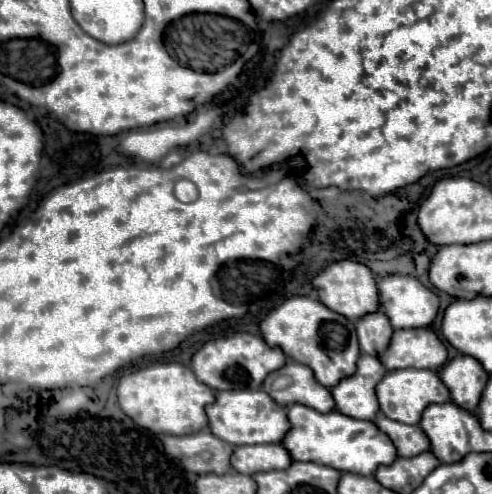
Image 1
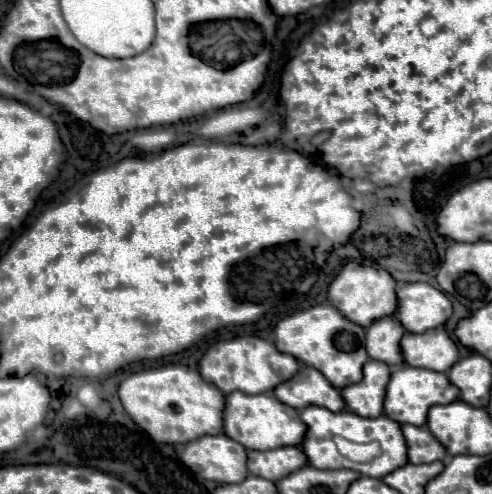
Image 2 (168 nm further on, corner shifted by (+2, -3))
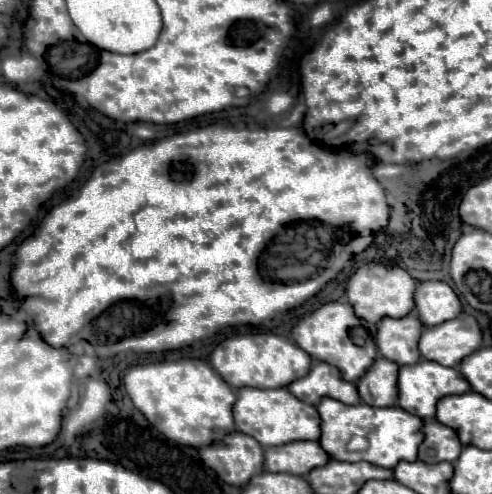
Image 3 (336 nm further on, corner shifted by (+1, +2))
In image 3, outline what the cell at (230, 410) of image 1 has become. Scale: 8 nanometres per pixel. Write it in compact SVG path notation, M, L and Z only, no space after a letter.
M241 387L233 405L233 419L237 431L255 437L263 447L291 443L291 441L317 441L321 435L321 419L317 409L309 403L301 403L295 395L283 389L255 389Z

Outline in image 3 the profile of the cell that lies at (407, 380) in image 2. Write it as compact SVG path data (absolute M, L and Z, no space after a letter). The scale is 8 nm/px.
M423 359L419 363L415 363L415 365L403 365L399 369L397 387L399 387L399 401L397 401L397 405L401 409L405 409L407 413L417 415L421 419L433 419L435 417L435 405L437 405L437 401L441 397L459 395L459 393L467 393L469 391L469 383L459 373L459 369L445 367L445 365L439 365L435 361L423 361Z

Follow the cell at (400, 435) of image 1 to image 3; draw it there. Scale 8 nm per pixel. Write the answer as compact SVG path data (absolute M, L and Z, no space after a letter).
M427 419L423 421L423 435L425 441L419 447L419 459L423 463L455 461L459 457L463 445L451 427L445 427L435 419Z

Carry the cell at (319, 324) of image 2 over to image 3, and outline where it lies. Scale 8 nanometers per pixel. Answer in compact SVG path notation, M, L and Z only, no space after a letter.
M331 301L321 305L317 311L303 317L293 327L291 335L293 335L293 341L305 353L309 353L317 361L325 361L337 367L341 377L345 377L351 383L355 383L371 367L373 359L377 357L377 347L375 347L375 339L373 339L373 331L369 323L363 319L357 319L349 303L345 301Z

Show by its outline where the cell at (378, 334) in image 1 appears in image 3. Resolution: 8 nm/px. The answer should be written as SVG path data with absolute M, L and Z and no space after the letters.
M409 313L401 319L383 317L377 323L377 349L379 353L397 363L397 365L413 365L419 361L417 341L421 335L421 321L415 313Z

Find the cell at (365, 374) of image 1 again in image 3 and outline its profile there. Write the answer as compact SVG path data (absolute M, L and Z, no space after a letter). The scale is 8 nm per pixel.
M381 355L375 359L375 363L371 365L371 369L355 383L359 397L363 403L371 405L371 407L391 407L397 403L397 363L389 363L389 359L381 359Z

